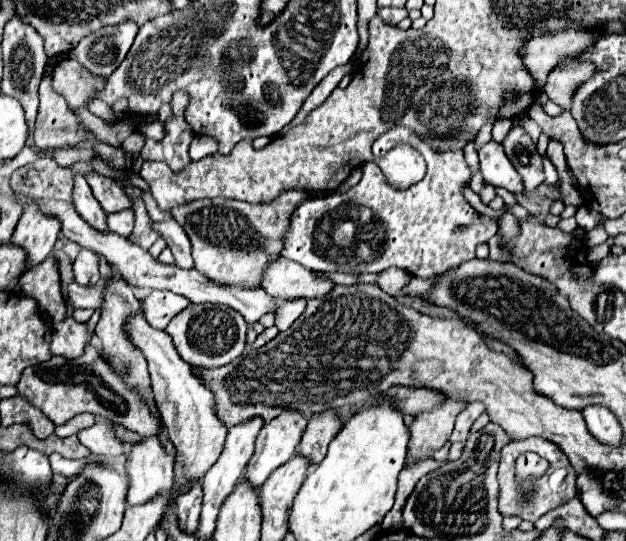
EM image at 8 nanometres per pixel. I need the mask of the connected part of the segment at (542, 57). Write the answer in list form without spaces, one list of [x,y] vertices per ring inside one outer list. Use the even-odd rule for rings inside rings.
[[[569,29],[557,35],[533,37],[533,41],[527,41],[527,45],[523,47],[525,67],[539,77],[537,83],[545,83],[545,77],[561,61],[561,57],[587,51],[597,37],[599,31],[585,31],[585,29]]]

